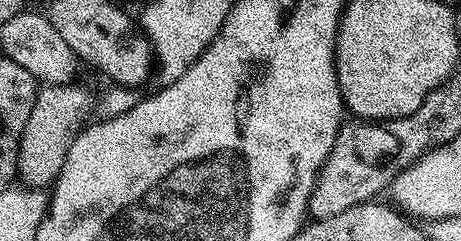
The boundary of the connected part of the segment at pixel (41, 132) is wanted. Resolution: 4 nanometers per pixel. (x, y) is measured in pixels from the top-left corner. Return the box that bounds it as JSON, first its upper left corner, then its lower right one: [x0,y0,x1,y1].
[16,81,94,189]

